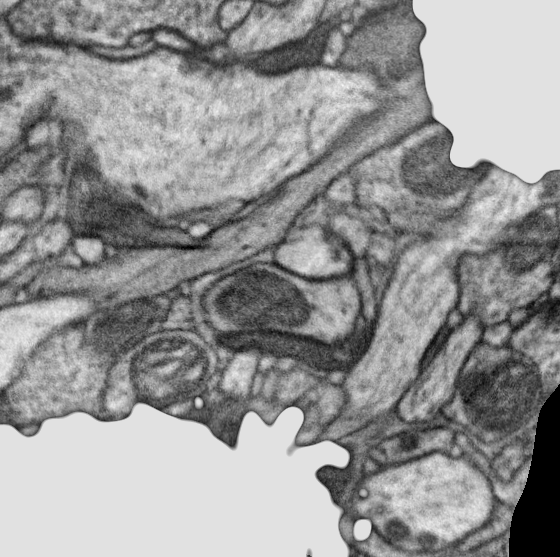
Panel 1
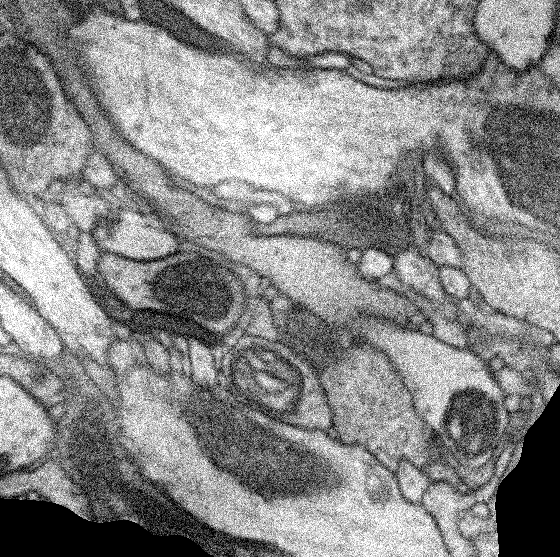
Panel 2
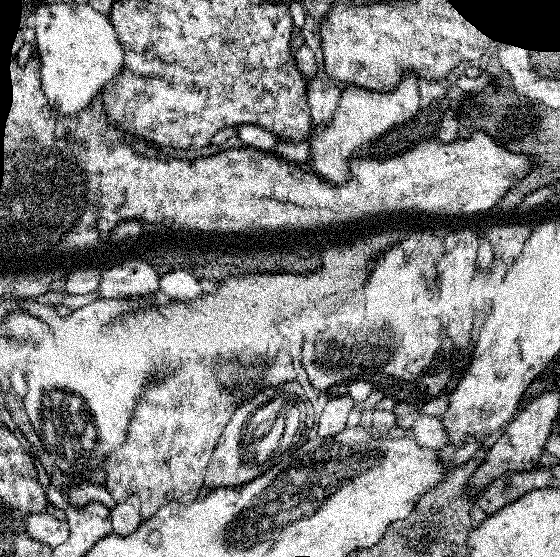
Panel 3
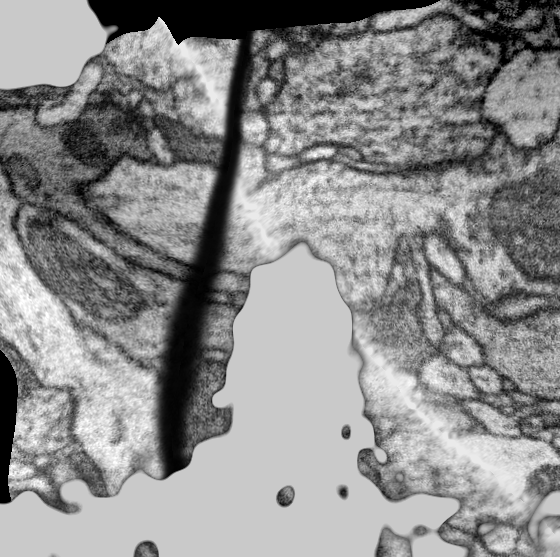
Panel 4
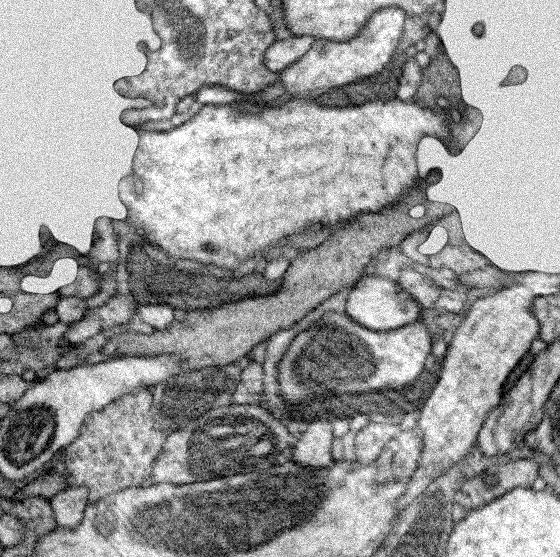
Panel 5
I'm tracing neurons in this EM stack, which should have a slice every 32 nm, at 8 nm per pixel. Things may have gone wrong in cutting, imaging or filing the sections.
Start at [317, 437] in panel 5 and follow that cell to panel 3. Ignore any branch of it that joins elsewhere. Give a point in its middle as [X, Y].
[334, 420]

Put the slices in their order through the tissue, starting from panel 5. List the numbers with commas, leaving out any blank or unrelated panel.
5, 1, 2, 4, 3

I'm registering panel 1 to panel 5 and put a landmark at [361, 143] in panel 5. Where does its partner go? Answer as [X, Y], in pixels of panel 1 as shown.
[287, 112]

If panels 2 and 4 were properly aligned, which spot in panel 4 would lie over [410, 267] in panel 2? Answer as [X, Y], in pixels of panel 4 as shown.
[439, 377]

